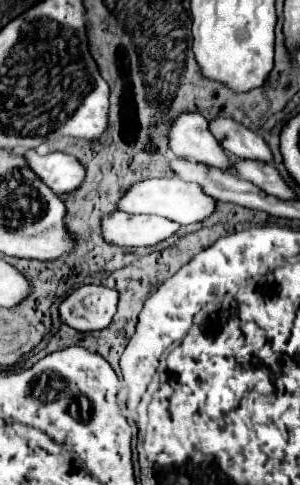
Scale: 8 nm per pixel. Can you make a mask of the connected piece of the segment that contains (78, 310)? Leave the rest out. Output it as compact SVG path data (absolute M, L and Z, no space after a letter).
M86 284L74 290L60 304L60 318L64 324L80 332L102 330L112 322L116 306L118 306L116 290Z

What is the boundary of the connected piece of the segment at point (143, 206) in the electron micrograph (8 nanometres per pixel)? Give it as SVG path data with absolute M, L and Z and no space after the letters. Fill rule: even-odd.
M150 178L134 184L118 202L118 210L130 214L156 214L178 224L194 224L212 216L216 212L216 204L218 202L212 196L206 196L202 192L200 184L184 182L178 178Z

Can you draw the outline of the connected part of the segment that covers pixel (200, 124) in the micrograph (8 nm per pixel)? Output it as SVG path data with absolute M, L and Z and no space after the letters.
M184 112L176 118L170 130L170 150L176 156L218 168L232 170L232 160L228 152L218 144L218 140L208 130L208 124L202 116Z

